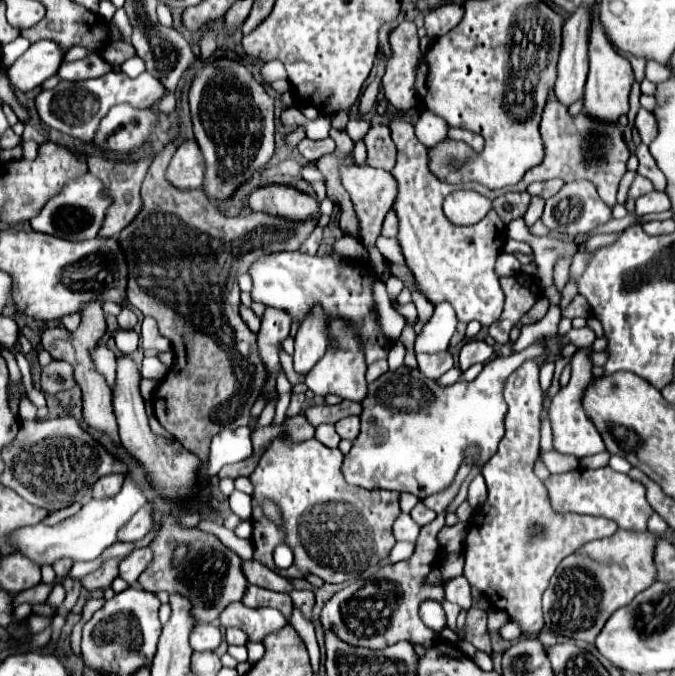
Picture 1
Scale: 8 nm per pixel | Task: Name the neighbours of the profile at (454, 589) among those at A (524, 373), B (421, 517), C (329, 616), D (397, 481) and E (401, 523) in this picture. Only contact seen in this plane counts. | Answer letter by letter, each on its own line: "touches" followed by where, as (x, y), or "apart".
A: touches (467, 580)
B: apart
C: touches (443, 592)
D: apart
E: apart

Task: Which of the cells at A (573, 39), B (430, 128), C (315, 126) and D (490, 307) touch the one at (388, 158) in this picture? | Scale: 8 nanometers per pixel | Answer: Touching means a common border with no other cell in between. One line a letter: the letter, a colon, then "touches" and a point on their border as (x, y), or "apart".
A: apart
B: apart
C: apart
D: touches (394, 145)

